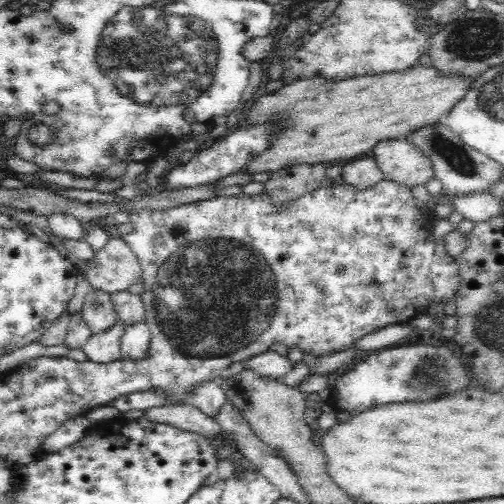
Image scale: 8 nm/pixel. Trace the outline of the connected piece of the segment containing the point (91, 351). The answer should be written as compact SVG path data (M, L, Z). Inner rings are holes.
M116 322L108 330L92 335L81 350L90 362L109 364L121 358L120 338L124 333L124 323Z

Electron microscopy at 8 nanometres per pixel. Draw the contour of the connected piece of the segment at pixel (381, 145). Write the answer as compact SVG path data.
M405 139L382 140L372 149L372 157L383 174L385 180L401 184L401 186L413 189L426 185L430 178L434 178L434 170L429 156L423 154L417 146L406 142Z

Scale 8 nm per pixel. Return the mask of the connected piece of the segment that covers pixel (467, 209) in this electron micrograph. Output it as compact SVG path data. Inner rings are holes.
M472 193L466 197L458 197L452 200L453 212L460 214L464 220L480 222L488 220L499 211L500 203L490 193Z

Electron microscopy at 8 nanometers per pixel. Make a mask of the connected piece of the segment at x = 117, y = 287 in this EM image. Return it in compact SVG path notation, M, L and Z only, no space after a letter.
M113 233L108 241L102 250L94 251L94 256L87 262L85 276L93 290L111 295L128 290L141 280L141 265L122 236Z

